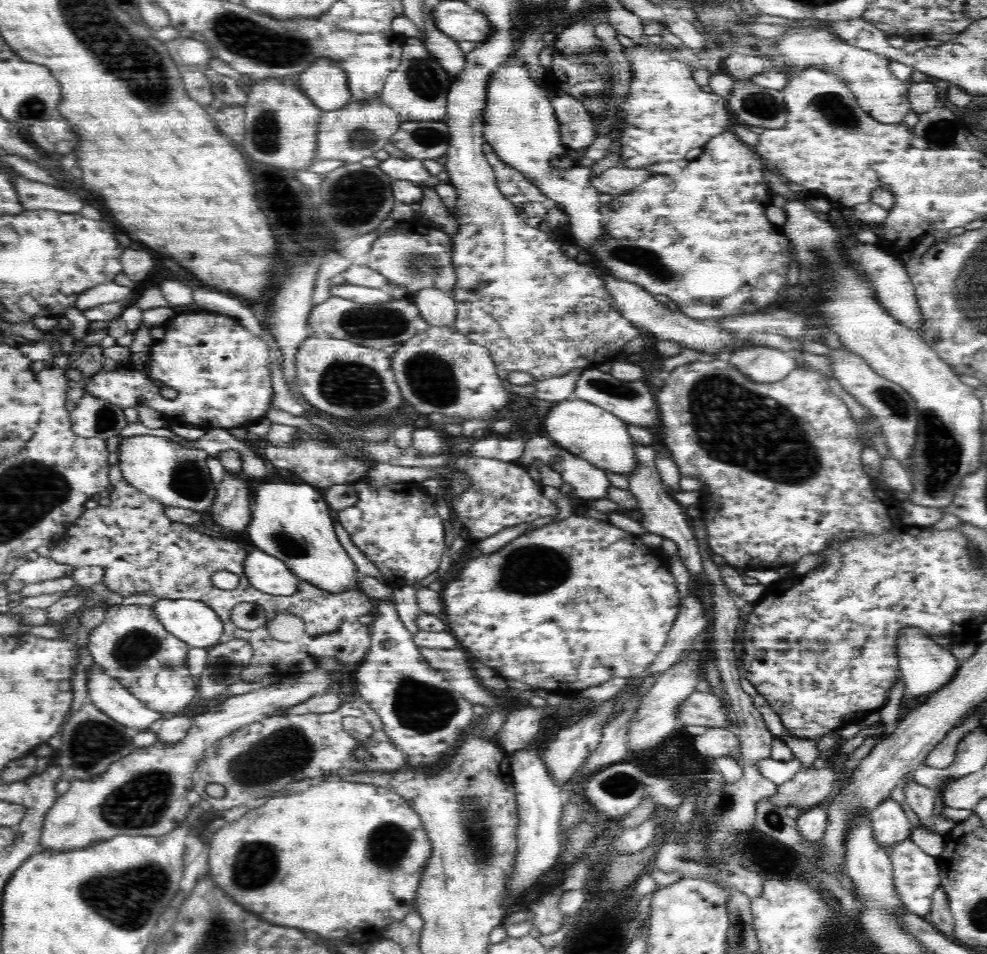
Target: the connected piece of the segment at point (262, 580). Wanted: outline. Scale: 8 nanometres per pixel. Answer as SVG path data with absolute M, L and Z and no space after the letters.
M256 548L244 561L244 572L256 590L274 596L290 596L299 587L300 578L281 560Z

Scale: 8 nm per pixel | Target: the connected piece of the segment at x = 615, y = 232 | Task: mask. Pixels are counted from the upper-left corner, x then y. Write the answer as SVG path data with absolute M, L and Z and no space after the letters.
M728 130L712 138L703 148L704 152L700 155L700 158L691 160L680 176L668 176L666 174L666 176L662 176L654 182L640 184L632 194L616 196L611 204L601 204L599 210L604 223L606 223L606 226L604 226L606 236L602 240L598 240L590 248L590 252L599 259L601 268L608 270L615 278L632 282L653 295L665 294L670 298L672 307L676 304L678 308L675 309L690 318L714 319L717 322L717 319L732 315L755 313L762 310L764 306L772 304L778 298L778 290L787 284L792 252L789 238L785 236L780 227L768 221L766 214L764 214L764 210L773 205L773 197L768 191L769 187L764 182L765 166L762 164L762 158L753 151L751 146L746 145L737 135Z

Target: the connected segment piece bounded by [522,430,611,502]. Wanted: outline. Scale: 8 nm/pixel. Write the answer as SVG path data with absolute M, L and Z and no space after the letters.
M544 430L526 441L522 456L540 459L544 465L560 473L564 482L572 486L573 496L588 498L588 502L607 498L611 484L605 471L560 447L546 436Z

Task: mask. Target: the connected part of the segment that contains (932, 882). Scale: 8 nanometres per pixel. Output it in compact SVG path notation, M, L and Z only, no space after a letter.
M911 838L892 846L889 853L893 864L893 883L906 910L927 918L932 907L932 896L940 888L940 871L936 857L924 852Z

